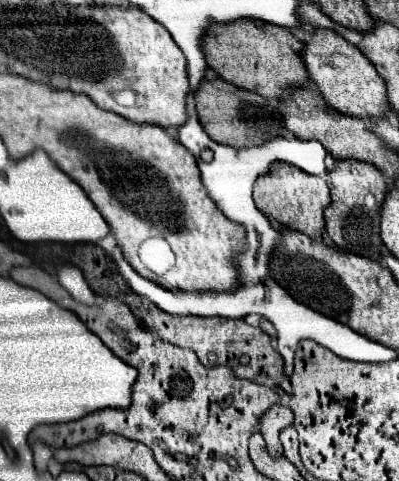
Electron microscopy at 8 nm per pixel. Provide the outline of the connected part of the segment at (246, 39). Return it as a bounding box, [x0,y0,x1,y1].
[201,20,309,98]

